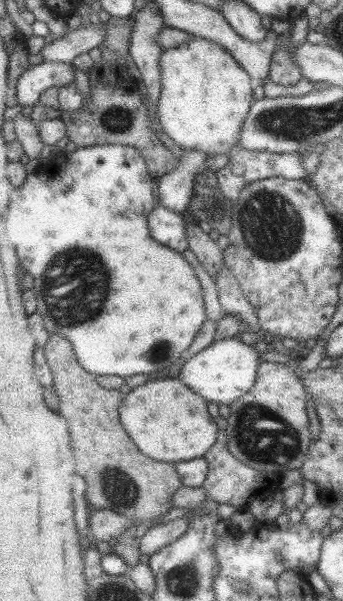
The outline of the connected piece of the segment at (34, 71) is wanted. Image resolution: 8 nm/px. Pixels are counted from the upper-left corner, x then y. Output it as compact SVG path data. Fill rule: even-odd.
M47 61L31 65L20 75L17 82L18 104L25 107L35 105L39 103L41 94L48 87L61 87L71 82L74 83L72 63Z

